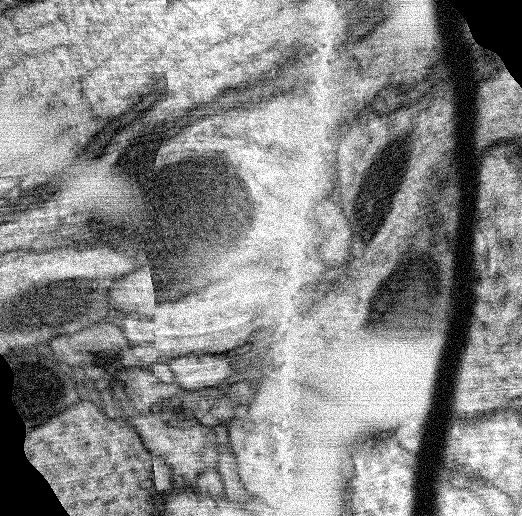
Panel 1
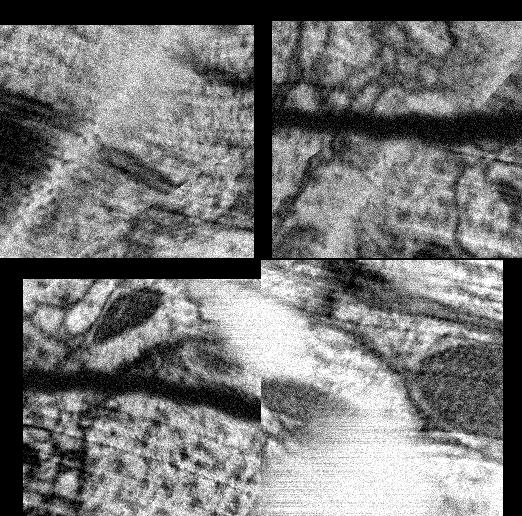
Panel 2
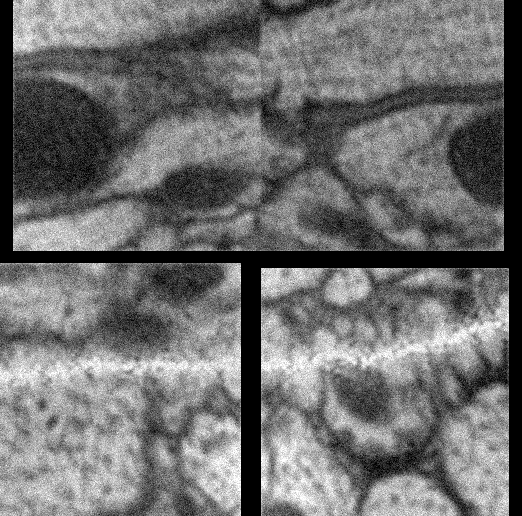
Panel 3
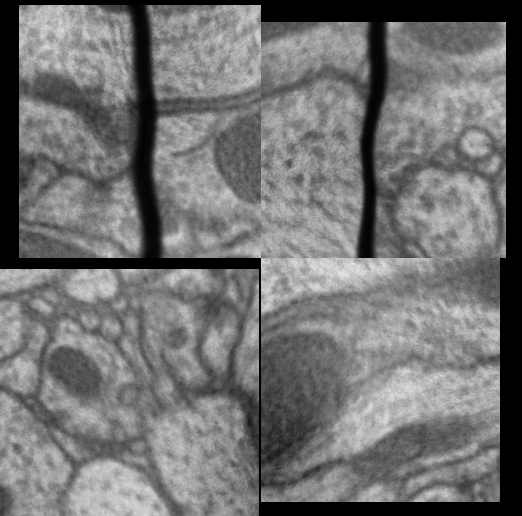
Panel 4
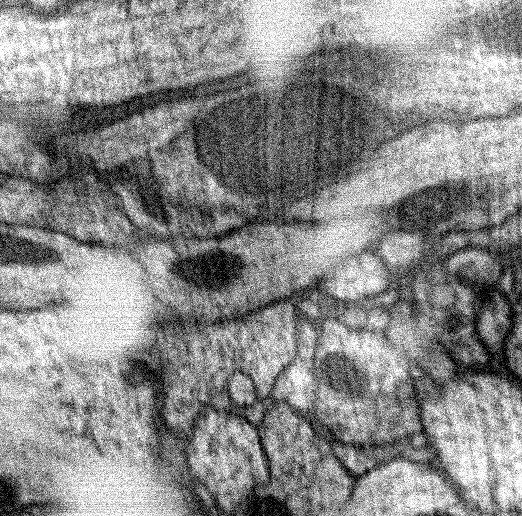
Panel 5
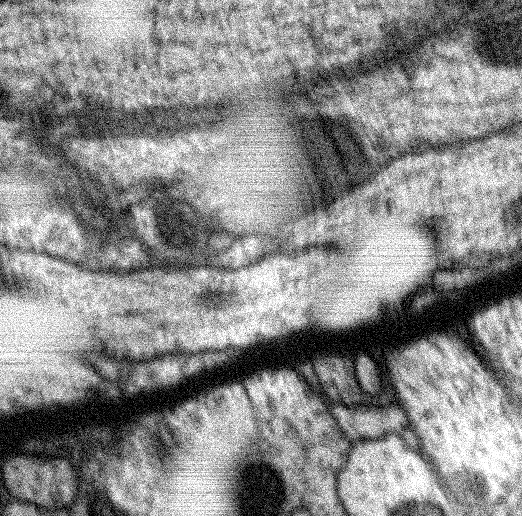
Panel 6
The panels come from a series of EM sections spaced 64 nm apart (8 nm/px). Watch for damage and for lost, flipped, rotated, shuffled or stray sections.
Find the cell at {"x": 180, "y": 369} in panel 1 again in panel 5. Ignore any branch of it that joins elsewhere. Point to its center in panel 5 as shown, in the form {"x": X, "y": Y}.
{"x": 358, "y": 277}

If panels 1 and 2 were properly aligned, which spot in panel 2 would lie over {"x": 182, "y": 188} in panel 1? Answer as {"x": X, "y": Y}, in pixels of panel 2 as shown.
{"x": 23, "y": 165}

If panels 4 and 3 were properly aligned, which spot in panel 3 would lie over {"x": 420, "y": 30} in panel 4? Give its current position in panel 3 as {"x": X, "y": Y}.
{"x": 153, "y": 277}

